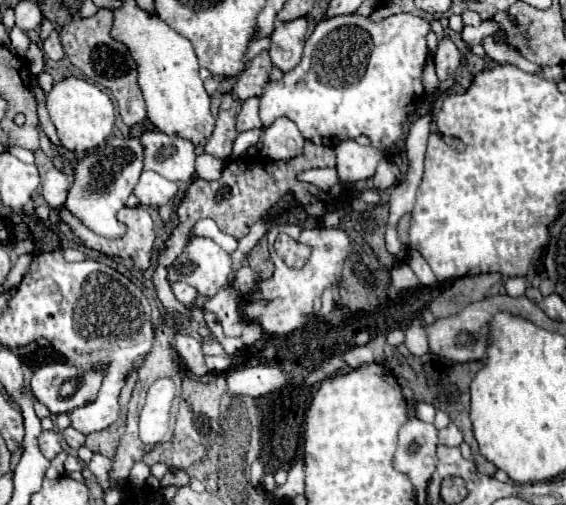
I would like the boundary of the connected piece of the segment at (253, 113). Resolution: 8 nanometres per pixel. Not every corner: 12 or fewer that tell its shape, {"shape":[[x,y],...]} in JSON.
{"shape":[[248,98],[236,116],[236,130],[262,128],[258,98]]}

